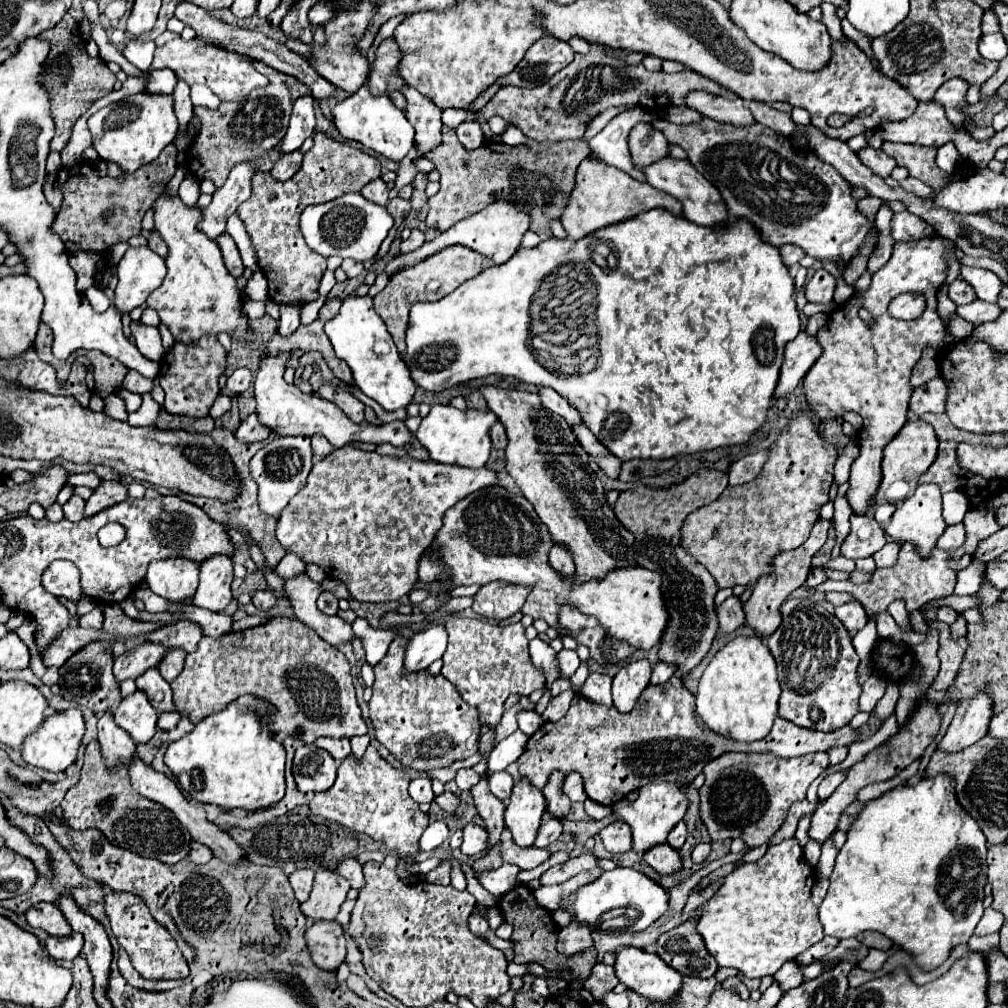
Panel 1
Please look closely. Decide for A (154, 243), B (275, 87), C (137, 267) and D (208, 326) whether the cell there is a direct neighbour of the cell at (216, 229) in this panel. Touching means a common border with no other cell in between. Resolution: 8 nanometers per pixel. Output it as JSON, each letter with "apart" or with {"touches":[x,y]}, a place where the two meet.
{"A":"apart","B":{"touches":[231,171]},"C":"apart","D":{"touches":[201,231]}}

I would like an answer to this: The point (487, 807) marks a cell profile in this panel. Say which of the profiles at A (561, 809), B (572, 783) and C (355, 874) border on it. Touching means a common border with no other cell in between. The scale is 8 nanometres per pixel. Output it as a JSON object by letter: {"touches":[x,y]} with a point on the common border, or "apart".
{"A":"apart","B":"apart","C":"apart"}

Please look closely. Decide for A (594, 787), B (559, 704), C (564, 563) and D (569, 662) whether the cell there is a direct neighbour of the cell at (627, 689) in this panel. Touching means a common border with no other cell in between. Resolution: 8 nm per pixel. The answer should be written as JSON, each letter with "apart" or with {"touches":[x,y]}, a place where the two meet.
{"A":{"touches":[634,706]},"B":"apart","C":"apart","D":"apart"}

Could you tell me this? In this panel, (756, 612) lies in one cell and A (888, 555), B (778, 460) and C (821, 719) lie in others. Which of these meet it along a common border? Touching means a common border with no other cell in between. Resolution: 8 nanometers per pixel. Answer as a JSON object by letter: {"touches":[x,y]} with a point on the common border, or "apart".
{"A":"apart","B":{"touches":[785,551]},"C":{"touches":[779,623]}}

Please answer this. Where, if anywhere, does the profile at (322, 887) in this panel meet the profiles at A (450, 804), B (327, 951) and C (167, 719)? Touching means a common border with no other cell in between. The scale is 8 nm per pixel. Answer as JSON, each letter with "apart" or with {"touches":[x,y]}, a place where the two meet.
{"A":"apart","B":{"touches":[323,920]},"C":"apart"}

